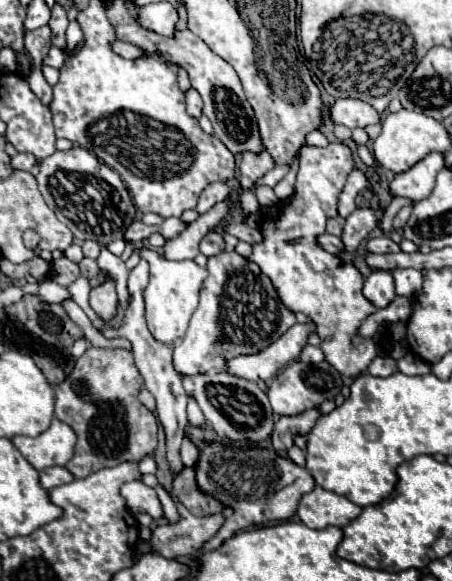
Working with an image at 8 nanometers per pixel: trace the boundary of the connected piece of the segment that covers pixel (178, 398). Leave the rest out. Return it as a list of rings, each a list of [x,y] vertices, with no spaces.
[[[141,258],[141,262],[131,270],[129,274],[129,308],[125,312],[125,322],[123,326],[115,328],[115,330],[105,330],[103,334],[107,338],[113,338],[113,336],[123,336],[127,340],[131,340],[133,344],[133,356],[135,356],[135,364],[145,380],[145,388],[155,396],[157,400],[157,416],[159,420],[163,422],[165,426],[165,432],[167,432],[167,460],[171,464],[171,472],[179,472],[183,468],[181,460],[179,460],[179,446],[181,446],[181,440],[183,440],[183,428],[187,424],[187,412],[185,412],[185,406],[187,406],[187,392],[173,368],[173,358],[171,358],[171,346],[165,346],[161,342],[157,342],[151,332],[147,330],[147,324],[145,324],[145,312],[143,312],[143,290],[149,282],[149,262]]]

